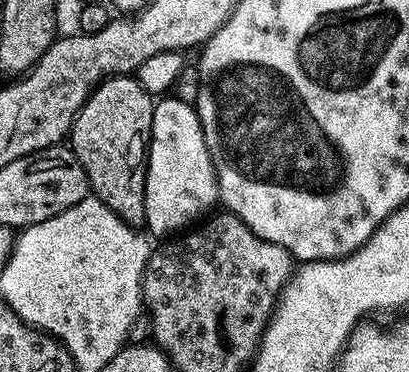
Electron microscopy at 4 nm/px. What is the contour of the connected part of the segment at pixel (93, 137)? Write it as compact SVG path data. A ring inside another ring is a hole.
M115 76L105 79L79 110L68 135L69 145L90 182L93 197L99 198L120 221L135 228L145 227L146 224L146 163L154 104L155 99L148 93L147 87L140 85L133 77Z

